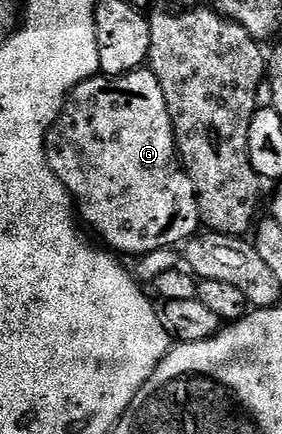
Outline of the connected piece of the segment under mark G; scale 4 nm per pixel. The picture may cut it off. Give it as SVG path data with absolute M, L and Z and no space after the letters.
M149 68L133 70L124 76L116 76L115 78L95 76L84 80L75 90L71 90L66 95L66 100L62 104L62 110L58 113L57 120L51 124L50 131L46 134L46 159L52 168L52 172L60 180L60 184L64 184L66 193L70 195L77 213L78 210L82 213L83 219L81 218L81 221L83 223L86 221L111 246L107 247L119 255L134 254L133 256L141 256L157 250L169 250L185 243L199 233L198 205L196 204L194 189L189 176L182 168L178 148L174 144L174 129L172 128L172 120L168 116L168 104L164 100L160 80L156 80L156 76Z

